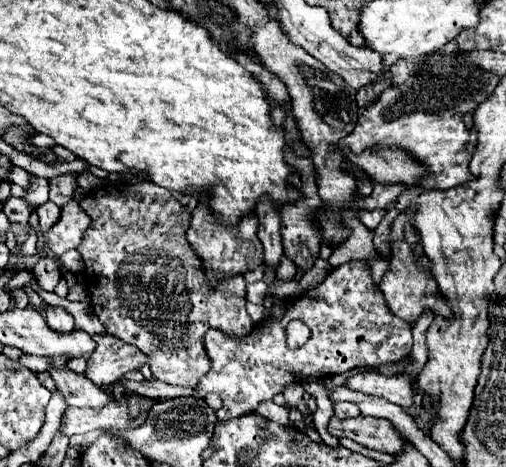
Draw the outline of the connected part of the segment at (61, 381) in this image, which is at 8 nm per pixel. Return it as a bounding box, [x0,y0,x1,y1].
[46,364,110,408]

